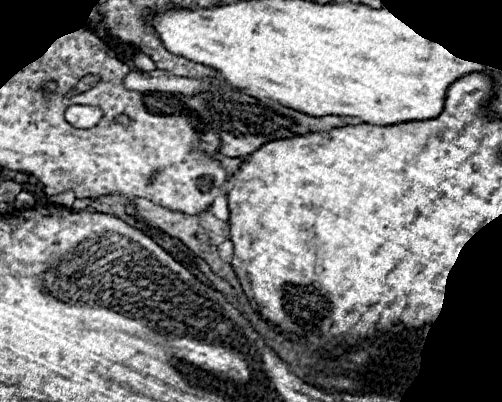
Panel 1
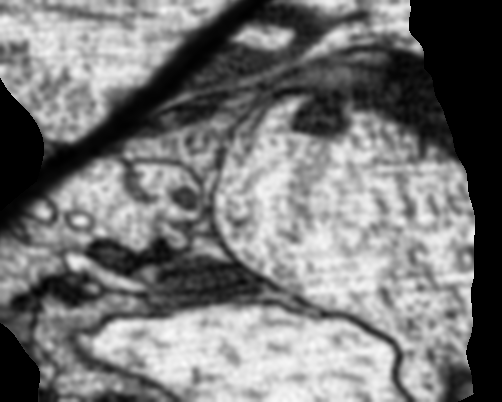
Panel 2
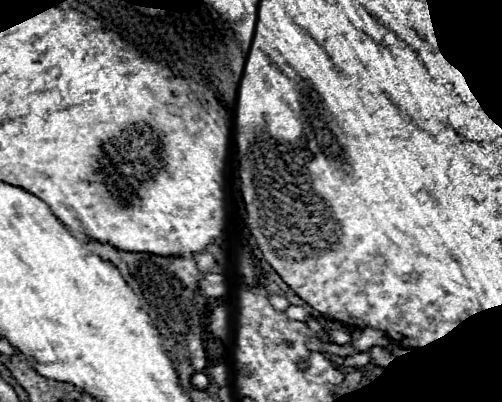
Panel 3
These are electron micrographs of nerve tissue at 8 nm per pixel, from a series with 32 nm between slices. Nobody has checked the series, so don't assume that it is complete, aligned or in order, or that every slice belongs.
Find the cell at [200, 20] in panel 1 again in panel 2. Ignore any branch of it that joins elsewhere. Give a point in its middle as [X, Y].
[331, 375]

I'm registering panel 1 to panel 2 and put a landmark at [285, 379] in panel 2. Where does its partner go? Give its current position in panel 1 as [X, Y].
[342, 49]

